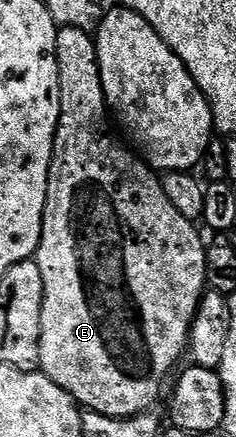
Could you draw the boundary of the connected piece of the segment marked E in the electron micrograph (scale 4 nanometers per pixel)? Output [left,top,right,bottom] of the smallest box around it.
[33,28,208,419]

